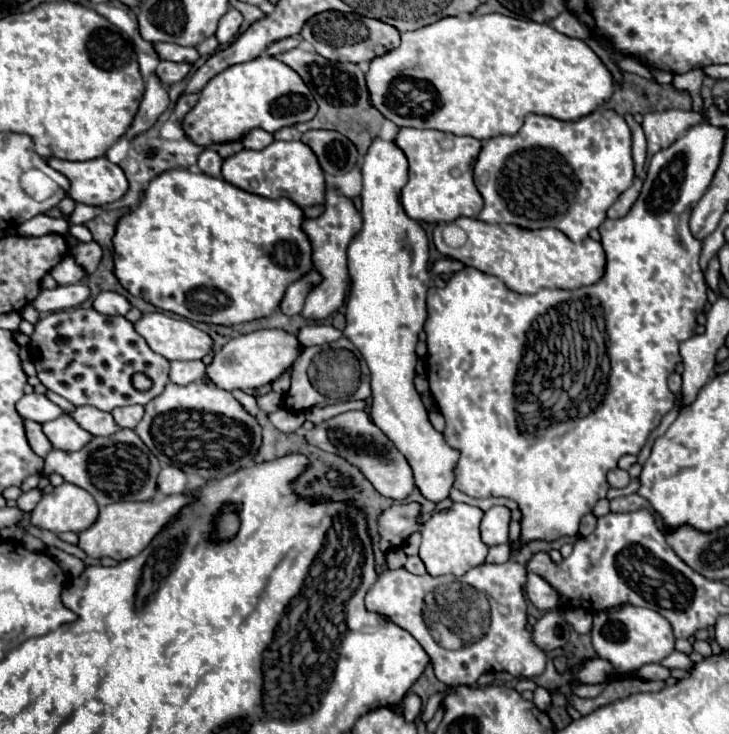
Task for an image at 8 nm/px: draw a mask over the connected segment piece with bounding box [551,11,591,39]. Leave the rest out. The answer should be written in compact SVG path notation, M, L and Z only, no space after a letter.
M563 11L561 15L557 15L557 17L551 21L551 25L553 25L559 33L569 35L569 37L575 37L575 39L587 39L587 37L591 35L589 29L587 29L585 25L581 25L581 23L575 19L575 15L569 13L569 11Z

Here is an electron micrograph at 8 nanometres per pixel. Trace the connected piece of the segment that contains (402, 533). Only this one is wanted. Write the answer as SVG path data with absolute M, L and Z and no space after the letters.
M401 503L401 505L391 505L389 509L383 509L379 515L379 547L381 551L389 551L389 549L399 549L401 545L405 545L405 541L409 539L411 533L421 531L423 523L419 521L421 517L421 505L419 503Z

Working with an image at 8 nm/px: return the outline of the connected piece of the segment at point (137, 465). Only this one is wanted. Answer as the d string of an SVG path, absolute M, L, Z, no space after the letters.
M121 429L111 437L93 437L83 449L67 453L53 449L45 457L45 475L59 473L65 481L89 491L99 505L119 501L151 501L155 499L155 479L159 475L157 457L143 445L139 435L131 429Z

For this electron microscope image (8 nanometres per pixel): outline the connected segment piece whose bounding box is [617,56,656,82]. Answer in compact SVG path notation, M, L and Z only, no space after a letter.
M622 56L617 61L617 65L623 71L638 74L642 77L645 77L651 81L656 82L656 80L652 76L650 70L647 67L645 67L644 65L641 65L641 63L639 63L639 61L637 61L636 59L633 59L632 57Z

